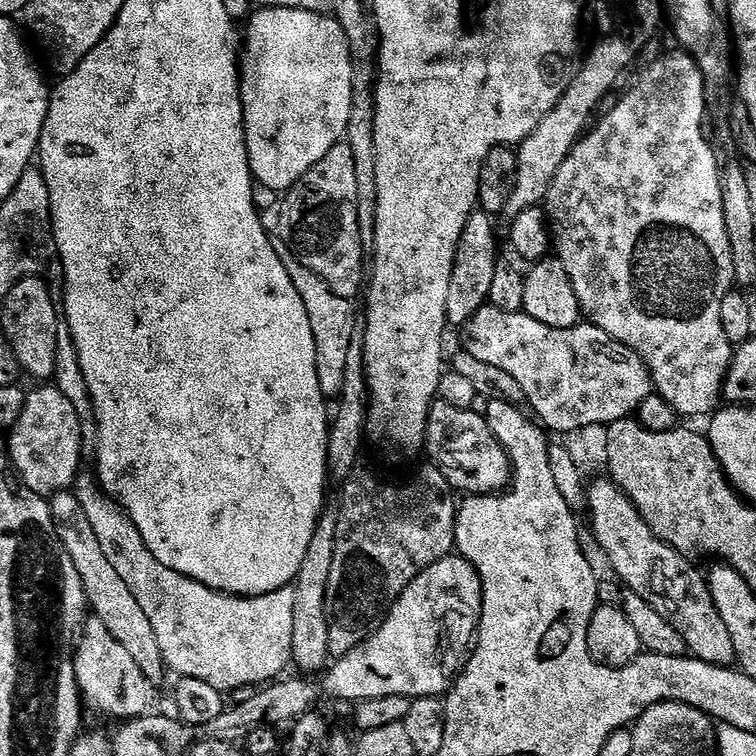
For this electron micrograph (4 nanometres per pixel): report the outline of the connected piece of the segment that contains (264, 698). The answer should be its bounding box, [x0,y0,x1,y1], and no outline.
[203,679,317,745]

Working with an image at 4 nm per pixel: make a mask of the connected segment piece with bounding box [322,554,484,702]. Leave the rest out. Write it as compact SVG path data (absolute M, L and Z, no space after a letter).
M453 554L434 562L434 566L422 570L422 574L418 574L418 578L414 578L414 582L410 582L410 586L406 586L403 594L392 603L375 634L339 657L323 673L325 694L336 700L352 700L351 702L391 696L443 697L455 684L456 677L466 663L470 645L480 627L483 597L484 584L469 560Z

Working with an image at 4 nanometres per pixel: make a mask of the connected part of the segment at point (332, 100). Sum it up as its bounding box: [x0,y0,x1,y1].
[238,8,352,194]

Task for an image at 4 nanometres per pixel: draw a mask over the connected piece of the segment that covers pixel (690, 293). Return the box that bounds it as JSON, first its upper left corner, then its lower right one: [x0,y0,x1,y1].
[546,50,736,417]

